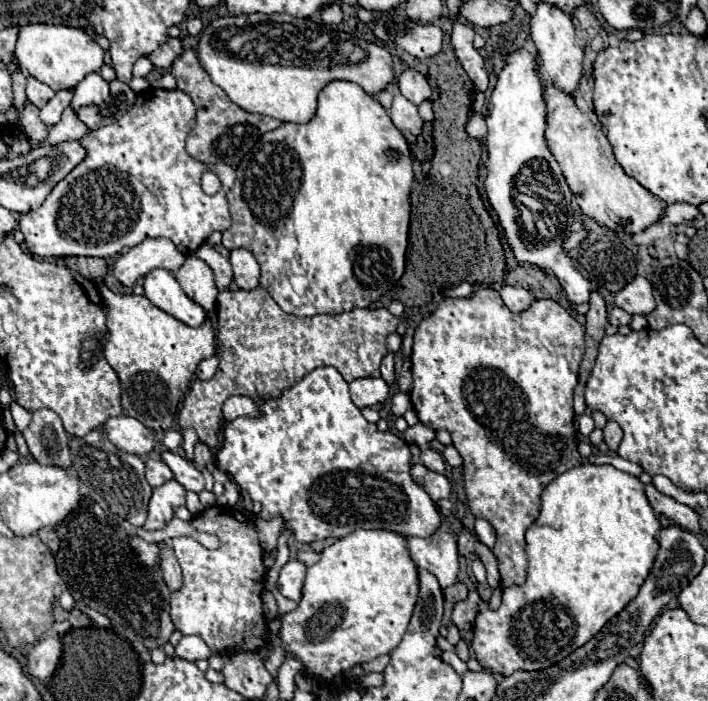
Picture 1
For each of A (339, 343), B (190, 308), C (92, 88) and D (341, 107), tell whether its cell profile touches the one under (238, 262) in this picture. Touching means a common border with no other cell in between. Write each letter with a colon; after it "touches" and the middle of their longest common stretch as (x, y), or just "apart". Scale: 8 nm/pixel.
A: touches (247, 289)
B: apart
C: apart
D: touches (255, 259)

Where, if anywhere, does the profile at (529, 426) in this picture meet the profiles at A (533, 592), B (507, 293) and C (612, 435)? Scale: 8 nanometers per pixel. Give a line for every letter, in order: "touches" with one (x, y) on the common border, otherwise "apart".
A: touches (535, 520)
B: touches (508, 307)
C: apart

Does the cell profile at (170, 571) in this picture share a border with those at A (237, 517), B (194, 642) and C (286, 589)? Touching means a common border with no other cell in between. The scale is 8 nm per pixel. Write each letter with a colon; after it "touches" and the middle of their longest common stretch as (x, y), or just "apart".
A: touches (179, 567)
B: apart
C: apart

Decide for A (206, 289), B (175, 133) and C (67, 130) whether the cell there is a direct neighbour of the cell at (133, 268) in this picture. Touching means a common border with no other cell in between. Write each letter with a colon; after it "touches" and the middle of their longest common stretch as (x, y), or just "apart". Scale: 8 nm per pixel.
A: touches (181, 264)
B: touches (163, 237)
C: apart

